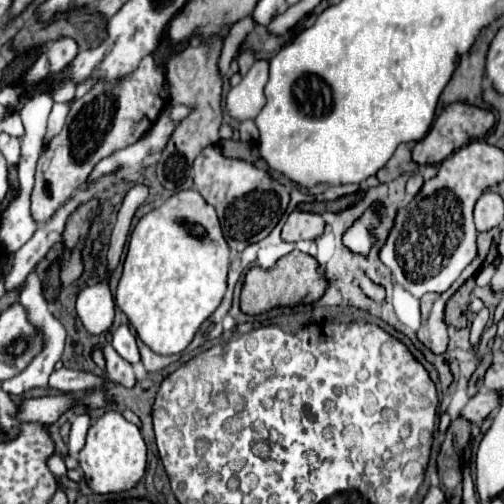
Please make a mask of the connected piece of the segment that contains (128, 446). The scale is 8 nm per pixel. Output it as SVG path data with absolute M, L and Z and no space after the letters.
M107 410L89 426L85 448L79 452L79 466L85 474L89 488L97 494L125 492L133 488L145 474L145 462L147 448L139 428L127 422L123 414L117 410Z

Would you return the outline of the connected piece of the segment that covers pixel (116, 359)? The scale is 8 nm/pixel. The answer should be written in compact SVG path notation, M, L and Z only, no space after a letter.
M105 344L101 348L103 352L103 358L105 358L105 364L107 364L107 376L115 382L115 384L121 384L121 386L127 386L131 388L135 384L135 374L133 374L133 368L127 360L123 360L111 344Z

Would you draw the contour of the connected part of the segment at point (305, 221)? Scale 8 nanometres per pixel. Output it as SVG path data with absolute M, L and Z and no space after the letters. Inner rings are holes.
M291 212L287 216L287 222L283 224L281 238L285 242L297 242L297 240L315 240L323 234L325 222L319 214L311 212Z

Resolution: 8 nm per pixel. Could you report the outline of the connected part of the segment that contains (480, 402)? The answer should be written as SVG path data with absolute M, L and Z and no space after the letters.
M479 392L473 398L469 398L469 402L459 412L459 416L469 420L471 424L481 424L489 416L489 412L497 406L497 402L499 402L497 394L493 394L493 392Z

